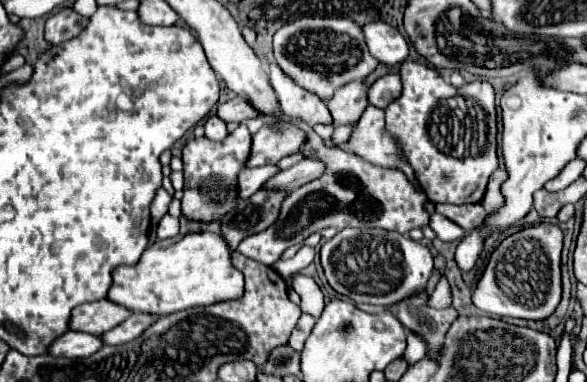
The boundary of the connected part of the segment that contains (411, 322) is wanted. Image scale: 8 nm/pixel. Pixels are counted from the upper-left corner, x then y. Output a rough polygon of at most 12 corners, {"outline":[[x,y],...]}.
{"outline":[[416,293],[388,311],[426,343],[436,359],[458,319],[454,307],[428,307],[428,293]]}

